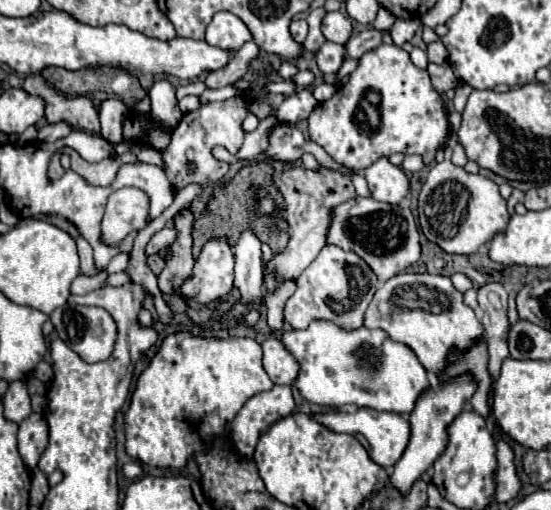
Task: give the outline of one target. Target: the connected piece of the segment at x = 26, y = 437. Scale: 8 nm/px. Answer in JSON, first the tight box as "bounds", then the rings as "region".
{"bounds":[19,414,49,470],"region":[[[31,414],[19,424],[19,454],[29,470],[35,470],[45,446],[49,444],[49,428],[43,414]]]}

